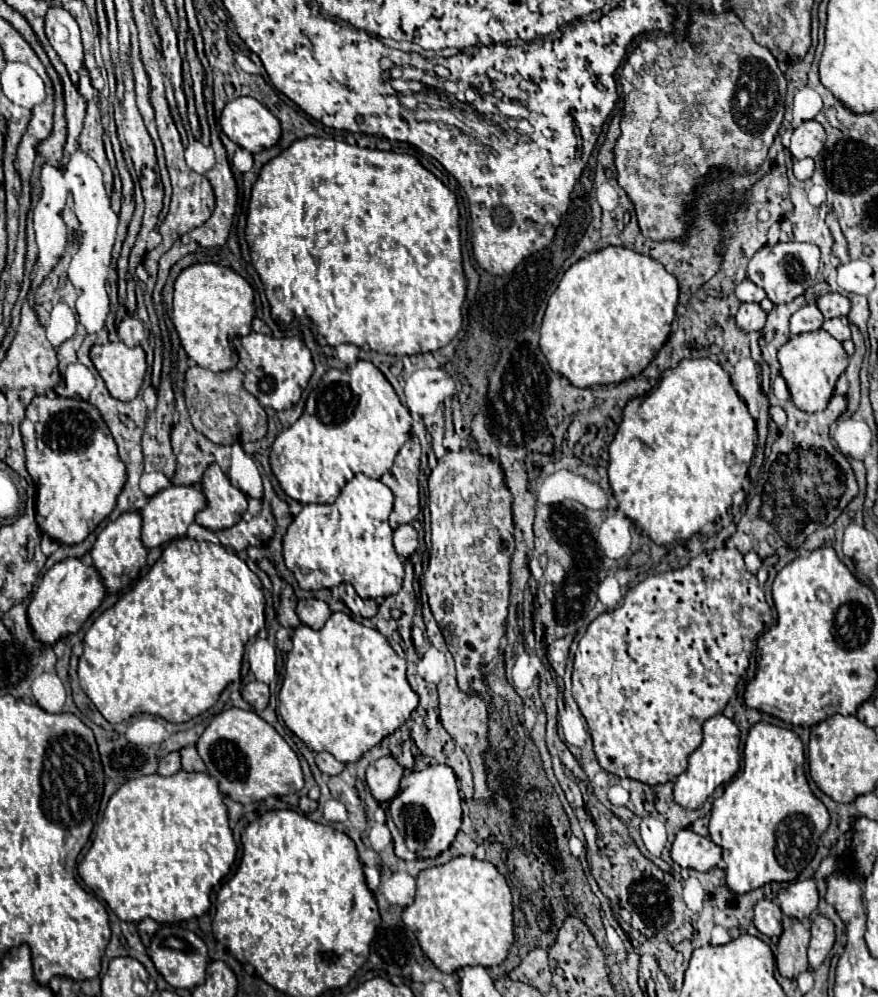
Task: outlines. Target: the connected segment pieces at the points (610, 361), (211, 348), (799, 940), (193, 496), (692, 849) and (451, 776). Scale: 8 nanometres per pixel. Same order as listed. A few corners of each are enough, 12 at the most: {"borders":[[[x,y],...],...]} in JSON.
{"borders":[[[609,245],[565,271],[541,351],[577,387],[637,377],[677,279]],[[195,263],[175,281],[173,325],[209,371],[237,363],[253,289],[231,267]],[[783,917],[775,957],[781,977],[809,969],[809,929]],[[169,485],[141,509],[147,549],[183,537],[205,507],[191,485]],[[691,829],[675,835],[671,859],[683,869],[709,871],[721,849]],[[449,765],[405,771],[389,815],[409,851],[437,857],[461,827]]]}

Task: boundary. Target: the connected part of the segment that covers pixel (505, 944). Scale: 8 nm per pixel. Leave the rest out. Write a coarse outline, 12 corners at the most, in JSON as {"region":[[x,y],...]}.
{"region":[[489,861],[417,875],[403,911],[443,973],[513,943],[511,891]]}

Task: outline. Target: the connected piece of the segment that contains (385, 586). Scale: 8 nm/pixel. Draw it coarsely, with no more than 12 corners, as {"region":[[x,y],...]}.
{"region":[[357,473],[305,505],[283,557],[305,589],[353,585],[379,603],[403,583],[393,493]]}

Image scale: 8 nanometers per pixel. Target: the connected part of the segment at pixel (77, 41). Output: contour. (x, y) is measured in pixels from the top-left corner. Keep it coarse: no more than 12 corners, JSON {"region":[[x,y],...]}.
{"region":[[51,7],[45,33],[71,81],[79,83],[83,45],[77,21]]}

